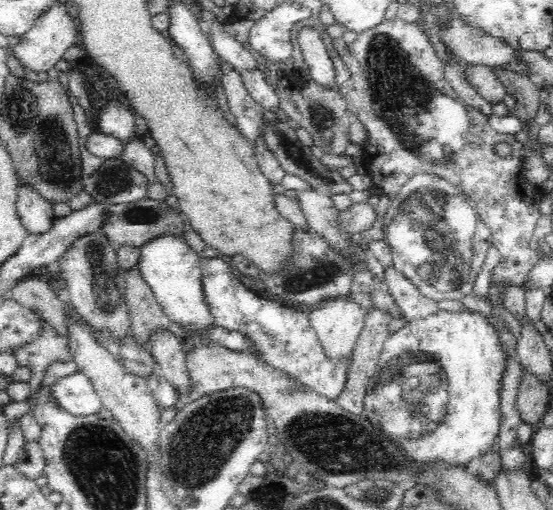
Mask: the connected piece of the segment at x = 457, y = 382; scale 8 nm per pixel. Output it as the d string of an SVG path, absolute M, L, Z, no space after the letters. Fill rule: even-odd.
M465 306L462 309L456 309L456 311L436 310L426 317L407 321L404 327L394 331L394 333L389 333L383 343L378 365L374 375L370 378L368 391L365 395L365 415L370 417L371 421L374 422L374 426L382 430L387 437L398 441L401 447L405 449L405 453L409 453L409 457L412 457L415 461L430 463L432 459L440 459L444 460L445 463L449 463L449 465L473 466L476 458L480 459L481 455L484 455L486 451L490 451L494 447L494 441L498 437L501 424L500 389L503 384L504 369L507 366L508 352L506 352L504 344L500 340L500 330L488 320L486 314L486 308L483 308L482 311L470 311Z

